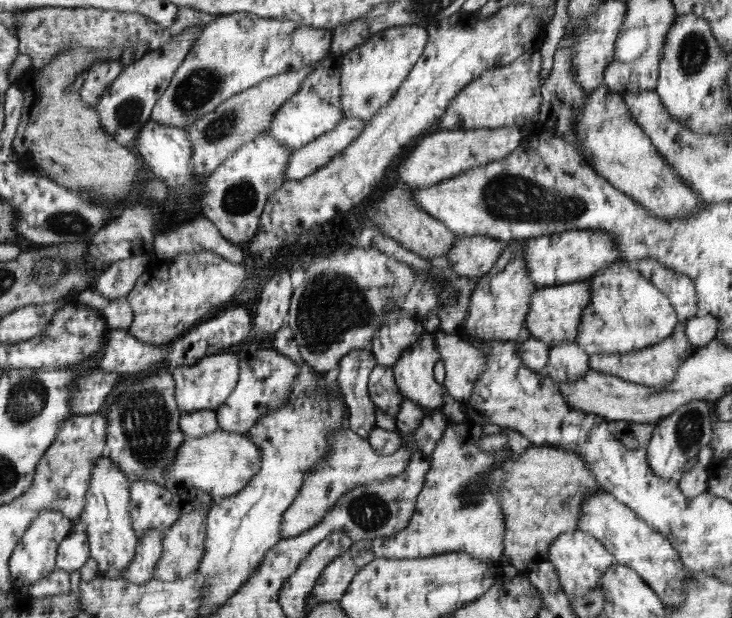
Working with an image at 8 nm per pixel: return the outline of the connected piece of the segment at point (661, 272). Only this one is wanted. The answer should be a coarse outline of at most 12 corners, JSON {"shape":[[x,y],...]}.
{"shape":[[642,258],[642,277],[670,300],[679,321],[698,315],[690,278]]}

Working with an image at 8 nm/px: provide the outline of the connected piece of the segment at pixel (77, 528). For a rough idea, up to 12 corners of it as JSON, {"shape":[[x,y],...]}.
{"shape":[[73,519],[61,542],[57,568],[72,574],[90,556],[86,524]]}

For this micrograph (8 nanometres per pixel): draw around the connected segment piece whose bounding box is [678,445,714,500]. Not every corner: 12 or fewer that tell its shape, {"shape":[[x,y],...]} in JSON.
{"shape":[[702,447],[696,464],[678,477],[688,500],[708,490],[712,448]]}

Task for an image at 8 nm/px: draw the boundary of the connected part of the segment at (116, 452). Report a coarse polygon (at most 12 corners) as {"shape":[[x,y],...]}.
{"shape":[[166,365],[122,372],[96,412],[131,481],[164,484],[186,439]]}

